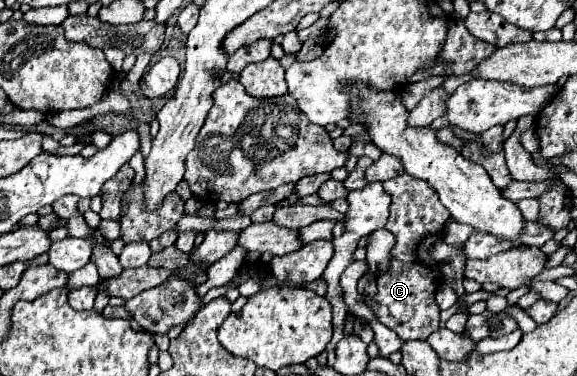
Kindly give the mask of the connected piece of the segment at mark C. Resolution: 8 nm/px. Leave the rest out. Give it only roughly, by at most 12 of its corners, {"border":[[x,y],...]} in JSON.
{"border":[[387,180],[393,260],[373,312],[401,340],[439,328],[427,250],[451,216],[425,180]]}

